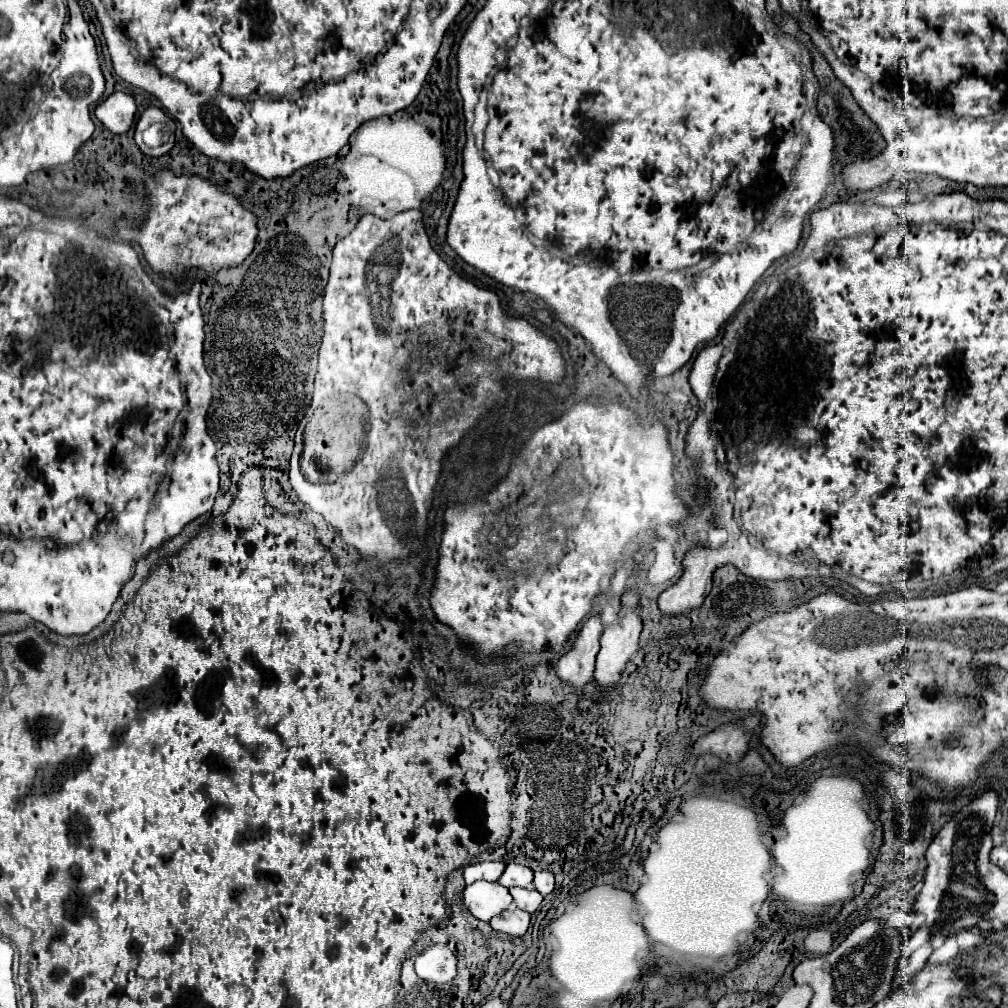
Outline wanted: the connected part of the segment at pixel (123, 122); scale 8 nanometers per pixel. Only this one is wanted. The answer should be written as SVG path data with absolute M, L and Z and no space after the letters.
M114 92L96 106L94 114L112 134L124 134L130 130L134 122L136 102L130 94Z

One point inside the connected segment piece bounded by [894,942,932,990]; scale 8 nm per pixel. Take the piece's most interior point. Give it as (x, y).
(908, 968)

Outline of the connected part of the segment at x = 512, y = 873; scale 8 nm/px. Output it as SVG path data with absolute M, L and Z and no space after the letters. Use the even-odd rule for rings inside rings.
M508 864L504 874L500 876L498 884L510 888L510 886L520 886L520 888L530 888L534 880L534 872L522 864Z

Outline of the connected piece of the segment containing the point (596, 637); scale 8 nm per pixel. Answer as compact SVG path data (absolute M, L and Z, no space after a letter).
M592 614L584 620L572 648L560 656L556 662L556 672L564 682L570 682L574 688L584 688L594 674L594 660L600 650L602 636L602 618Z

